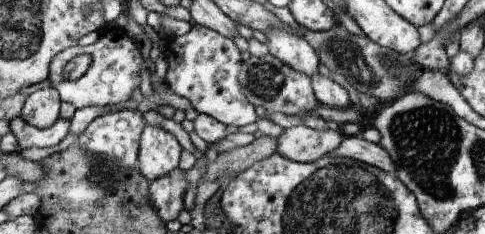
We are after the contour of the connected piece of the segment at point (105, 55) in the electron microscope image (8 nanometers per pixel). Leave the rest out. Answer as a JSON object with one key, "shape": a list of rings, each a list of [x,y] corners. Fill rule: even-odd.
{"shape":[[[105,30],[101,32],[100,37],[87,46],[74,45],[70,49],[65,49],[58,53],[51,63],[50,81],[54,88],[59,90],[60,97],[67,103],[72,103],[76,109],[84,107],[104,107],[116,105],[132,99],[132,93],[140,85],[140,51],[134,47],[134,43],[126,37],[120,35],[119,30]],[[77,55],[91,55],[91,66],[76,81],[68,81],[62,77],[64,66]]]}

